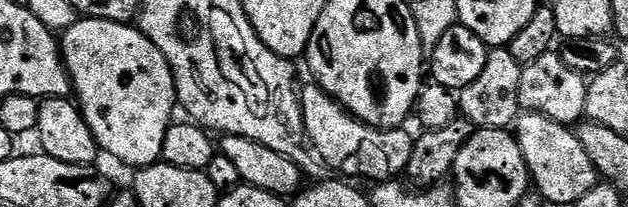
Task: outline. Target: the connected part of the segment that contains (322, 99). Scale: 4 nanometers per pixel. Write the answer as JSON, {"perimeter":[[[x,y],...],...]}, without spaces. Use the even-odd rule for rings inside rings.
{"perimeter":[[[309,84],[308,87],[303,87],[300,90],[300,107],[304,113],[304,132],[307,141],[312,142],[314,149],[320,153],[320,158],[329,166],[330,169],[336,170],[336,174],[343,176],[348,171],[348,166],[354,162],[356,158],[356,148],[364,148],[366,150],[366,142],[364,136],[378,136],[386,140],[386,158],[378,158],[372,156],[372,172],[367,179],[369,183],[379,184],[382,182],[390,182],[399,179],[401,175],[407,171],[410,164],[410,156],[412,155],[413,135],[407,134],[407,129],[397,128],[395,130],[380,130],[374,126],[374,132],[370,132],[368,126],[368,134],[366,134],[367,124],[360,122],[348,110],[345,110],[335,98],[332,98],[320,86]],[[390,146],[390,148],[388,148]],[[390,156],[390,158],[388,158]]]}

